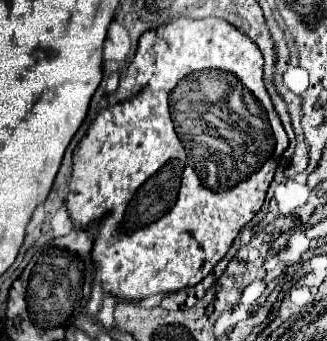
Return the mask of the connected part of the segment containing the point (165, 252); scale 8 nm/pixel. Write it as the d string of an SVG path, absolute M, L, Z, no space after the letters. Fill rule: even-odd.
M177 18L157 30L145 32L139 38L139 48L129 64L127 76L119 82L117 92L113 92L109 98L109 106L97 114L95 122L89 126L87 134L81 138L81 142L73 152L73 174L69 182L67 210L73 226L93 228L95 240L93 240L91 256L95 262L95 284L101 284L105 294L115 296L117 300L123 302L143 300L155 294L173 294L199 284L213 270L213 266L225 256L239 230L259 212L269 182L273 180L277 168L277 156L281 156L287 146L289 146L287 134L263 84L263 56L259 48L253 44L253 40L249 40L243 32L239 32L231 24L225 24L225 20L221 18L203 18L203 20ZM177 170L181 170L179 194L177 194Z

